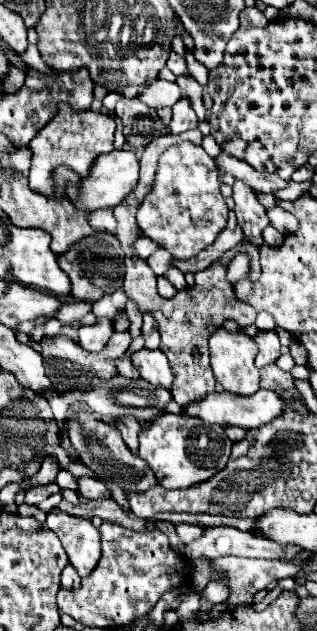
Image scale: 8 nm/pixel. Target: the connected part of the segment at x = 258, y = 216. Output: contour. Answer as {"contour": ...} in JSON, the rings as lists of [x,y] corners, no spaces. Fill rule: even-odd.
{"contour":[[[236,180],[232,186],[232,198],[236,202],[236,224],[242,228],[244,240],[252,242],[254,246],[262,246],[262,230],[270,224],[270,220],[264,212],[264,206],[256,198],[256,192],[244,182]]]}

